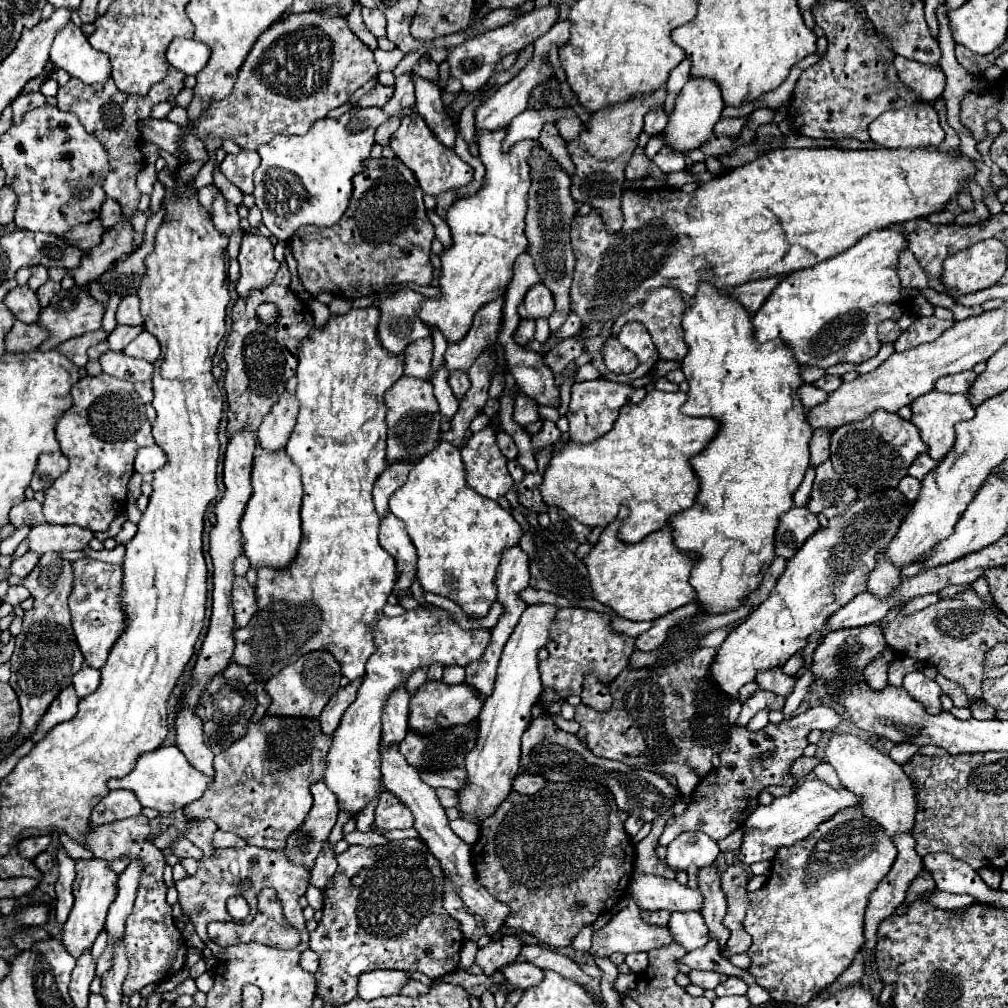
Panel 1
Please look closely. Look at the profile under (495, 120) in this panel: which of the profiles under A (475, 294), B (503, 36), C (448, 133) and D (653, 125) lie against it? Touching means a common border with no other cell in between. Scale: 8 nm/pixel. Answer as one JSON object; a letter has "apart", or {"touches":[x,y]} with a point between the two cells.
{"A":{"touches":[488,131]},"B":{"touches":[545,33]},"C":"apart","D":"apart"}

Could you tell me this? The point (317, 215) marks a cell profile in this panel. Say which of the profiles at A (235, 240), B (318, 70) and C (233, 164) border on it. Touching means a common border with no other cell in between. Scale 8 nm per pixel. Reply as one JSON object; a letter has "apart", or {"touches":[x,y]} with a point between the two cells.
{"A":"apart","B":{"touches":[290,134]},"C":{"touches":[254,171]}}

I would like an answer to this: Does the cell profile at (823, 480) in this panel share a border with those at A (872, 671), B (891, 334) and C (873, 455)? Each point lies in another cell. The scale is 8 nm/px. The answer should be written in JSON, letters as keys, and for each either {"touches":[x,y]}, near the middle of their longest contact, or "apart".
{"A":"apart","B":"apart","C":{"touches":[843,479]}}

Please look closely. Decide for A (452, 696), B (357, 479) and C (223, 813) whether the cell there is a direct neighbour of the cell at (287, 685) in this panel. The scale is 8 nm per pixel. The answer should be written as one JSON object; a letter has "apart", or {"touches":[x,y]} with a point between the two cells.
{"A":"apart","B":{"touches":[307,653]},"C":{"touches":[292,716]}}

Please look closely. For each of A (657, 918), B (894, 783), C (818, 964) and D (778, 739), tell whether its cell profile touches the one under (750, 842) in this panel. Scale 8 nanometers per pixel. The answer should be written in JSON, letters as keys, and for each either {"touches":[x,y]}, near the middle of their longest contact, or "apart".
{"A":"apart","B":{"touches":[851,794]},"C":{"touches":[815,829]},"D":{"touches":[747,816]}}

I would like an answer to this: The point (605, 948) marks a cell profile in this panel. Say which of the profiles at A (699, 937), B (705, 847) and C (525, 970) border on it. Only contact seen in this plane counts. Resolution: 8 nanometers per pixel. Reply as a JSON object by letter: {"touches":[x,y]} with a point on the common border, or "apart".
{"A":{"touches":[670,933]},"B":"apart","C":"apart"}

